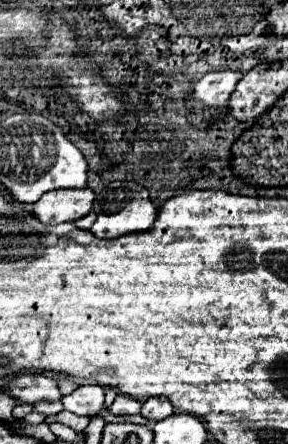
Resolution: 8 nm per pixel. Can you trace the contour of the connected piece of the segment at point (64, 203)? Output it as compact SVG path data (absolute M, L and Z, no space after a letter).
M58 189L50 191L34 203L34 215L44 225L58 225L64 221L76 221L90 213L94 191L82 189Z

